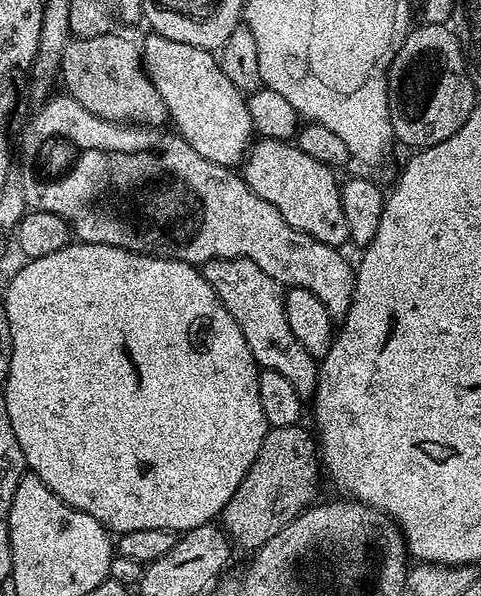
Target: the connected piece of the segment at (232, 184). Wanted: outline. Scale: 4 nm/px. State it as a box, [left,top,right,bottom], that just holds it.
[25,132,355,320]

